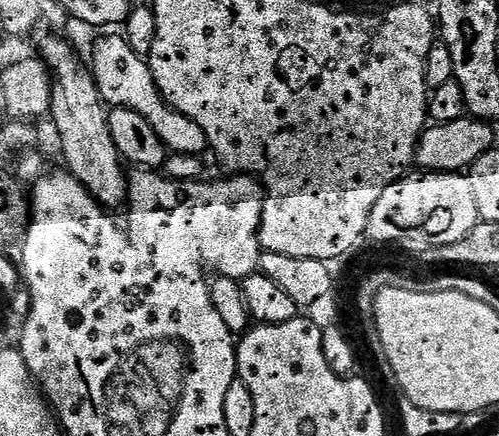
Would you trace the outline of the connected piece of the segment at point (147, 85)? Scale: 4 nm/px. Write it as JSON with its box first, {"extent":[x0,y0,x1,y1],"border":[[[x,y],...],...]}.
{"extent":[92,33,208,156],"border":[[[118,33],[103,34],[106,36],[94,43],[92,74],[103,103],[111,108],[127,107],[140,113],[140,117],[144,117],[144,121],[148,121],[148,125],[152,125],[156,137],[160,137],[160,141],[164,141],[167,152],[175,155],[201,156],[202,150],[205,152],[208,147],[204,129],[200,129],[200,125],[196,125],[196,121],[184,117],[166,104],[166,98],[158,92],[149,62],[134,52],[132,45],[128,45],[125,37],[121,34],[114,34]]]}

